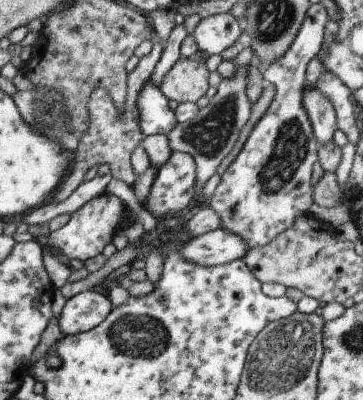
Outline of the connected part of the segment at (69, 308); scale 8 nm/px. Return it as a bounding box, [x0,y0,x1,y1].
[59,290,111,336]

